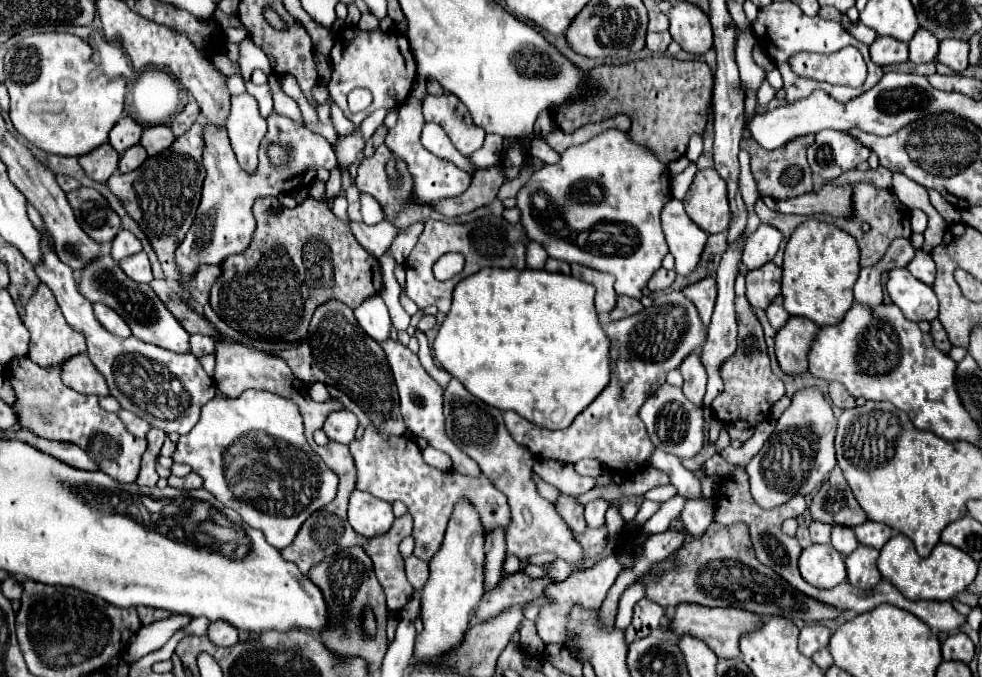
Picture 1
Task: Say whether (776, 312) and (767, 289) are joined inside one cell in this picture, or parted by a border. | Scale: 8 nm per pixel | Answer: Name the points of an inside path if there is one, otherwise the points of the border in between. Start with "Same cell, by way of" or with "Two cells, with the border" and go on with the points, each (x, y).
Two cells, with the border (765, 310), (770, 306), (770, 303), (772, 303), (772, 301), (774, 301), (774, 299), (778, 297), (778, 295), (781, 295)

